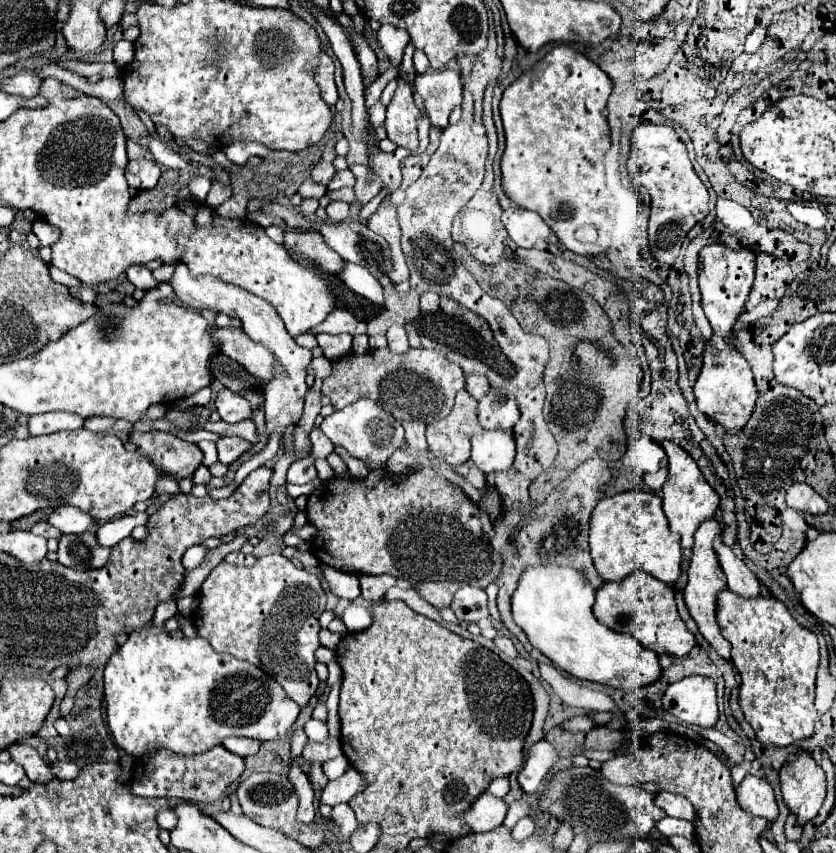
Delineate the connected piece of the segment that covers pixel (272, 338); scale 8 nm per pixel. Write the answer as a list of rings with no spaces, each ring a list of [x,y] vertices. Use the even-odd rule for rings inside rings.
[[[177,264],[175,266],[175,274],[169,280],[169,284],[173,286],[175,296],[187,304],[193,310],[217,310],[217,312],[225,312],[229,316],[237,316],[243,322],[243,330],[247,336],[251,336],[253,340],[265,344],[277,360],[277,374],[275,378],[265,386],[265,420],[267,420],[267,434],[271,436],[273,432],[277,432],[281,438],[285,436],[287,428],[297,424],[301,414],[303,414],[303,398],[307,392],[307,384],[305,384],[305,376],[307,376],[307,366],[311,364],[311,350],[301,348],[291,336],[289,332],[285,332],[283,320],[277,316],[275,308],[257,298],[255,294],[237,288],[233,284],[227,284],[215,276],[191,276],[191,272],[187,270],[185,264]]]

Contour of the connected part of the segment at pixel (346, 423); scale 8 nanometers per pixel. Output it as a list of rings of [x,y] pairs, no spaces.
[[[363,398],[357,400],[341,410],[335,410],[333,414],[325,416],[323,424],[321,424],[323,434],[335,444],[335,446],[343,446],[351,456],[359,458],[359,460],[371,460],[377,464],[385,464],[387,458],[403,446],[403,426],[399,420],[393,418],[391,412],[383,410],[381,406],[377,406],[377,402]]]

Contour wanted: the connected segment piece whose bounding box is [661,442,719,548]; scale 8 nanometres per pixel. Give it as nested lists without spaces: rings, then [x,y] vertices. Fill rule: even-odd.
[[[663,442],[663,450],[667,452],[669,458],[669,476],[661,490],[663,510],[669,520],[669,528],[681,536],[681,548],[691,548],[693,534],[697,526],[701,526],[701,520],[709,520],[709,516],[713,516],[715,510],[719,508],[719,494],[707,484],[701,470],[683,448],[679,448],[673,442]]]

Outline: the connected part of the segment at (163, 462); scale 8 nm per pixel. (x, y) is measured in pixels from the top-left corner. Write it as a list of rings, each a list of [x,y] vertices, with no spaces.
[[[131,432],[129,440],[139,446],[139,454],[147,456],[163,474],[175,480],[191,476],[203,460],[199,446],[183,442],[169,432]]]

